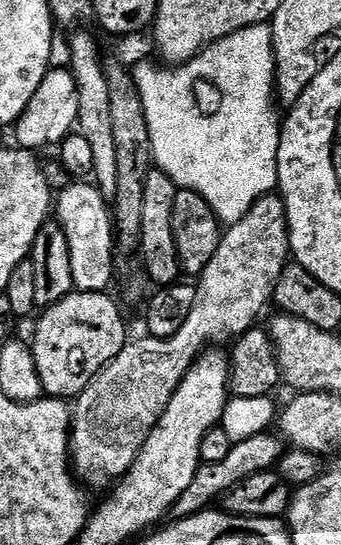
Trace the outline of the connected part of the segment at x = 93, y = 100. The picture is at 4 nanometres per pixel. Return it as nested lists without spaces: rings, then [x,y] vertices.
[[[75,31],[69,37],[70,62],[68,69],[74,76],[76,89],[79,90],[79,114],[77,131],[88,138],[88,146],[92,146],[93,183],[106,198],[116,194],[116,137],[112,131],[112,100],[108,94],[108,78],[106,64],[102,60],[102,52],[98,44],[90,36]]]

